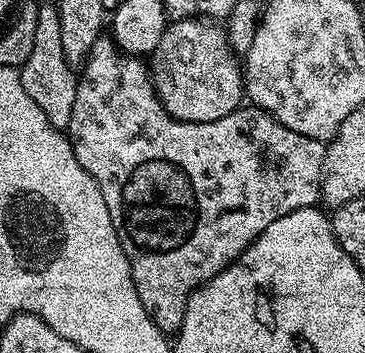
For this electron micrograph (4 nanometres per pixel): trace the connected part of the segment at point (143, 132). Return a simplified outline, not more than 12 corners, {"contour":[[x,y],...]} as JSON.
{"contour":[[99,38],[68,139],[152,322],[322,198],[262,108],[166,112]]}

